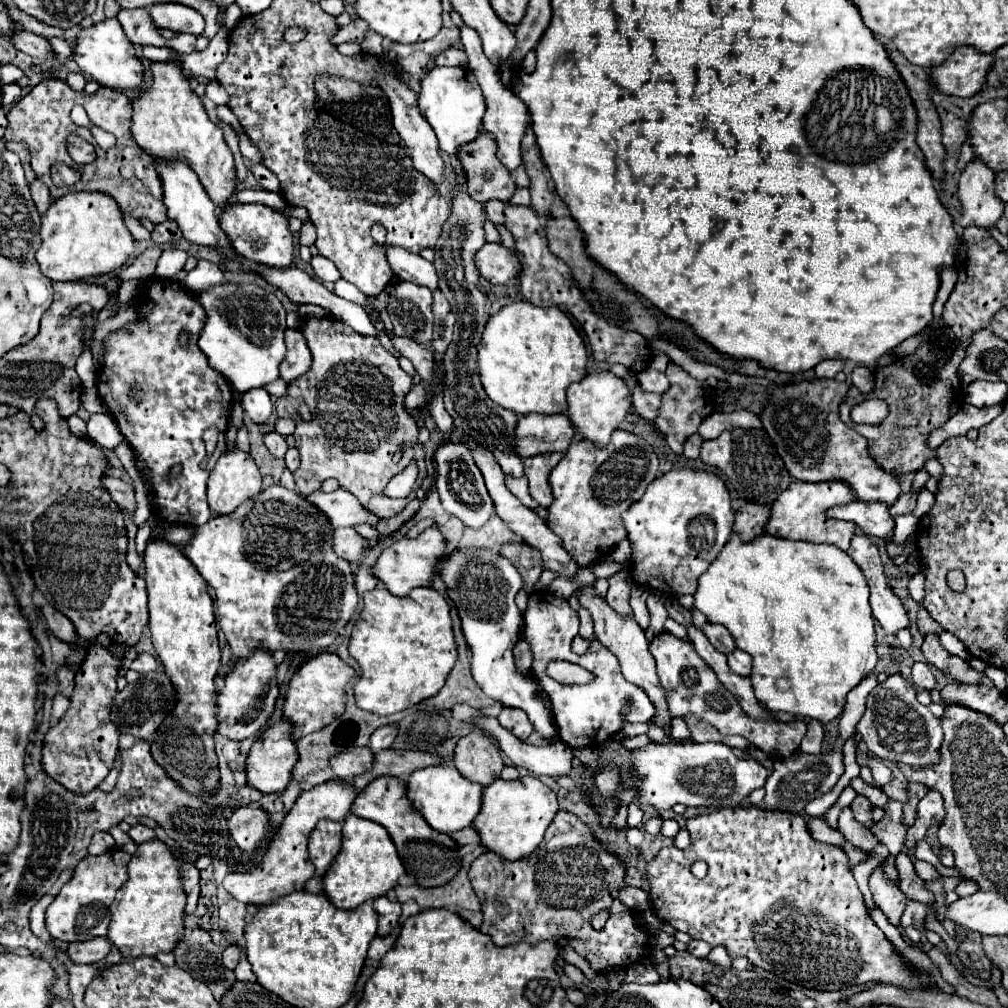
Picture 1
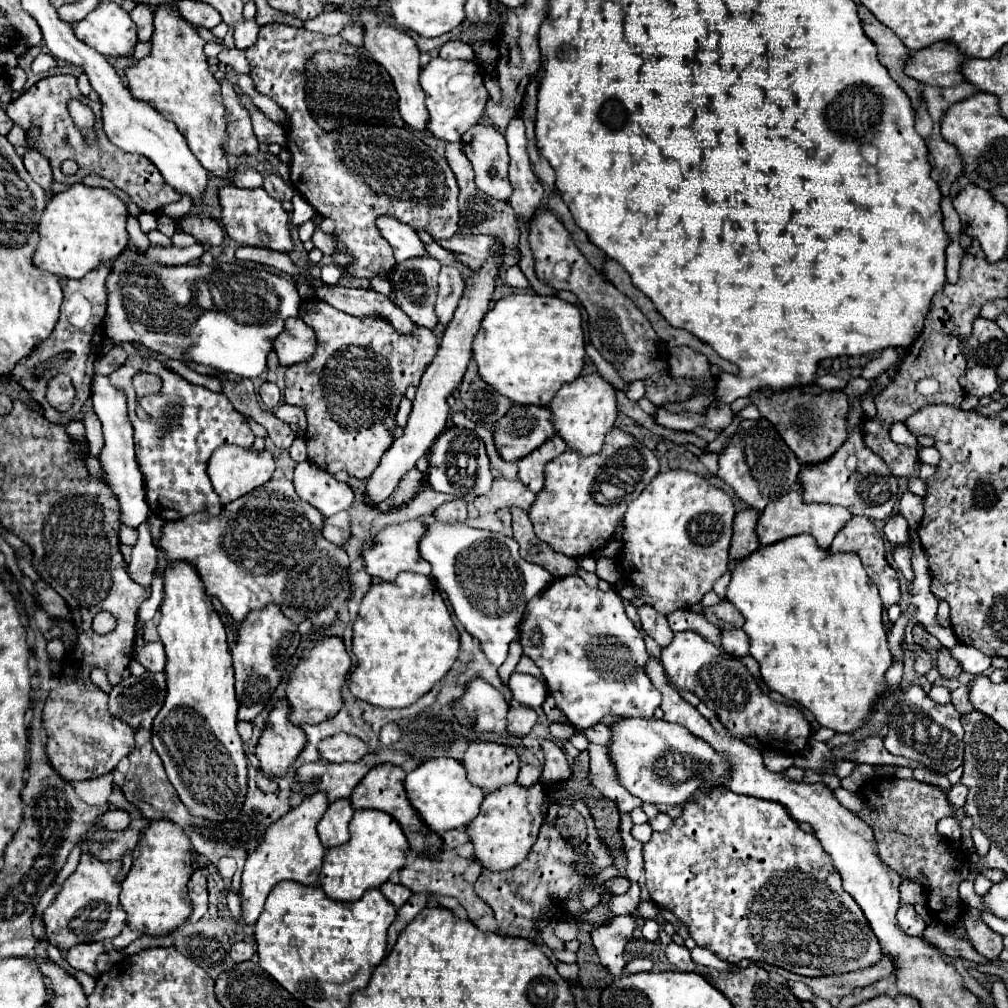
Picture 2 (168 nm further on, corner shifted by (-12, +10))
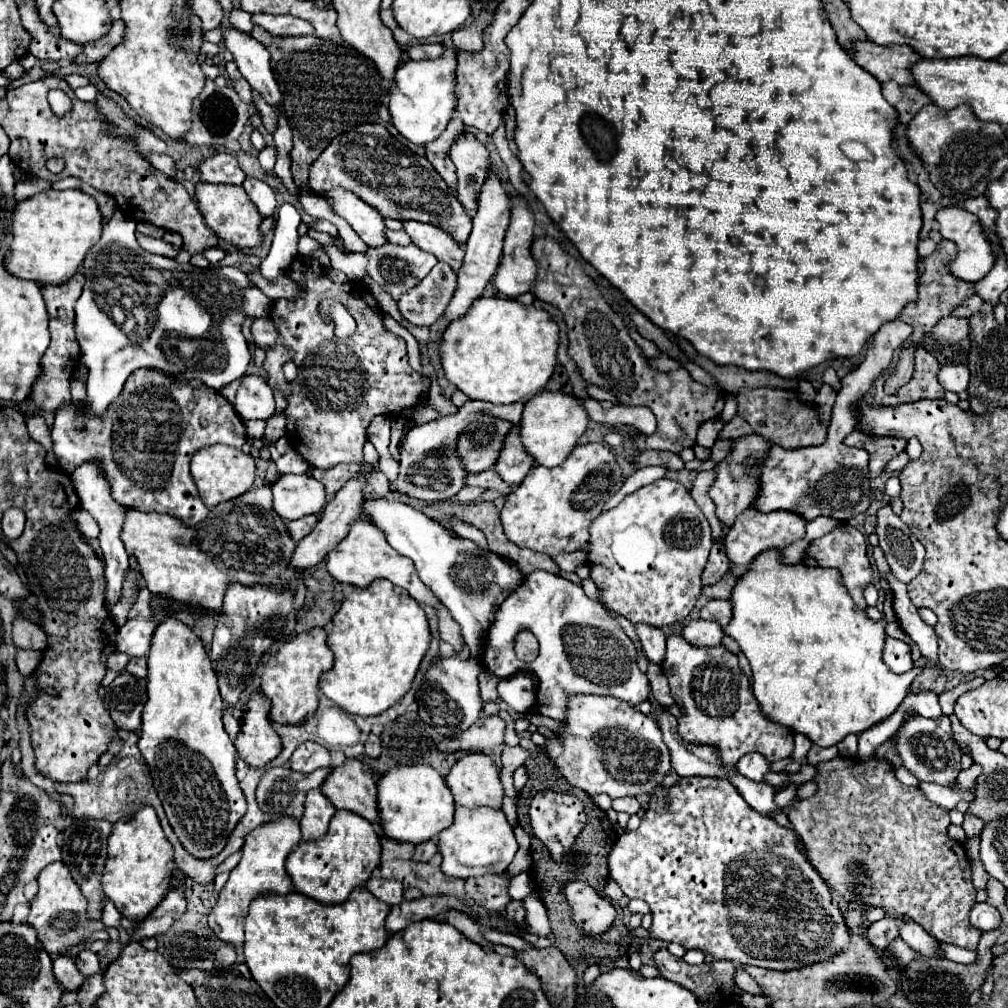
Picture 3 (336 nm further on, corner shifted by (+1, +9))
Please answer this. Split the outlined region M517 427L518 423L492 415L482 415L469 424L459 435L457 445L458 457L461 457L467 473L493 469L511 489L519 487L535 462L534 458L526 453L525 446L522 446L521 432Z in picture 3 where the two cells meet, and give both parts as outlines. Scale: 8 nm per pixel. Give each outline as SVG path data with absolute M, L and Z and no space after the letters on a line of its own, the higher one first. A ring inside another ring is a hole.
M482 415L477 421L469 424L469 427L466 427L459 435L457 445L458 457L461 457L462 465L465 465L467 473L473 474L493 469L498 455L501 454L502 443L505 443L506 435L517 427L518 423L492 415Z
M520 429L510 430L505 443L502 443L501 454L498 455L493 470L501 476L507 486L514 489L519 487L534 465L534 458L530 457L525 446L522 446Z

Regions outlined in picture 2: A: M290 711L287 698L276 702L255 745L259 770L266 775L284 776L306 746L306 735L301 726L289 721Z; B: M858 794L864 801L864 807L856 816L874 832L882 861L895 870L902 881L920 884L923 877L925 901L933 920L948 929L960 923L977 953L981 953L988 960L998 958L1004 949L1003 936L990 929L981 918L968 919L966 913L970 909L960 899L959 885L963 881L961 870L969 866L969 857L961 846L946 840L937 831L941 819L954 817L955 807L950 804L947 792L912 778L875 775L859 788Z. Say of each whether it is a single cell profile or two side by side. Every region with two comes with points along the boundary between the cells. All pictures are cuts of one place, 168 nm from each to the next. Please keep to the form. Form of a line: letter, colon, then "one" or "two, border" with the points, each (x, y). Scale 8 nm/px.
A: one
B: one

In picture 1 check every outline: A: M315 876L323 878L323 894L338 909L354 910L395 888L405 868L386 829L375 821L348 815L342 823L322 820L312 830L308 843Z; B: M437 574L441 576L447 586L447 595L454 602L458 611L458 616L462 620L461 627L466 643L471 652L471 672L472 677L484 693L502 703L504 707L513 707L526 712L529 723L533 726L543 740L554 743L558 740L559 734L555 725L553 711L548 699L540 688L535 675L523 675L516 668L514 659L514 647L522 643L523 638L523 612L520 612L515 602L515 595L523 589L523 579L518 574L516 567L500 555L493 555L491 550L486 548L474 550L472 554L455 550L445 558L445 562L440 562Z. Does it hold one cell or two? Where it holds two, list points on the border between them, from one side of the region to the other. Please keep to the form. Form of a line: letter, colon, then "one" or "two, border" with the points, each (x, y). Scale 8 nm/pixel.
A: two, border (342, 823), (341, 847), (322, 875), (323, 877)
B: one

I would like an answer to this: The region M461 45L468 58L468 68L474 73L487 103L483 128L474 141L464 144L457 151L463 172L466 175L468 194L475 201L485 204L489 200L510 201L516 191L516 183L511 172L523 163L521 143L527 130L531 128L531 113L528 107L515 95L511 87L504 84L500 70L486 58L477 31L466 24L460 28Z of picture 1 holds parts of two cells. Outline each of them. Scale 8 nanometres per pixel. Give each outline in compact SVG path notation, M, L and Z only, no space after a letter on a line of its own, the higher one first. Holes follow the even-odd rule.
M464 24L463 27L460 28L460 32L461 45L468 58L468 68L474 73L475 79L477 79L487 103L482 131L496 140L498 144L497 157L503 166L506 166L508 171L512 172L523 163L521 143L523 143L527 130L531 128L531 113L523 101L515 95L511 87L504 84L500 76L500 70L484 55L482 43L477 31L473 31L473 29Z
M483 132L474 141L464 144L457 151L458 160L461 161L463 172L466 175L468 194L481 204L485 204L489 200L510 201L517 188L510 175L511 172L497 157L497 147L496 140Z

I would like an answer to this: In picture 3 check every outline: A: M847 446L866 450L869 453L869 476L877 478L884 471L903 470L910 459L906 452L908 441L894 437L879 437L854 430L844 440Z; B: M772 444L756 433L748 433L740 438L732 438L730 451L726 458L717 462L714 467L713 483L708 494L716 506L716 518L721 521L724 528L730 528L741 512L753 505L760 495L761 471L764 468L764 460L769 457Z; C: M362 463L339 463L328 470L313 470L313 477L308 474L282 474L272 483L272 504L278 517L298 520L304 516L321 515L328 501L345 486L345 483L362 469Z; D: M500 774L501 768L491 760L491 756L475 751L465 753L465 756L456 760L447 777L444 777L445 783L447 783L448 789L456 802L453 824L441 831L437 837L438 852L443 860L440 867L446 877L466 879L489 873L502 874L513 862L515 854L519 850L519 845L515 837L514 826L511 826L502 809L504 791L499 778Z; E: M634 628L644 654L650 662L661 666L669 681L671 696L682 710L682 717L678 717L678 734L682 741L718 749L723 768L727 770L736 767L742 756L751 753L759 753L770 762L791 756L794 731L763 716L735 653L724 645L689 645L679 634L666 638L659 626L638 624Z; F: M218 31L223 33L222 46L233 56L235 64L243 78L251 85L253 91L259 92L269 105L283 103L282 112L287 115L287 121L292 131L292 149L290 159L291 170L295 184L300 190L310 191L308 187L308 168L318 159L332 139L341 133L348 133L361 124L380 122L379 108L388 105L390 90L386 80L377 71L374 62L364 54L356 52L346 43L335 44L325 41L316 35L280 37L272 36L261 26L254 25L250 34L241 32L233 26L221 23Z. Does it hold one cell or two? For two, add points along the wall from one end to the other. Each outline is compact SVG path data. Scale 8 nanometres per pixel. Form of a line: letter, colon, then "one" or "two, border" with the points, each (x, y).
A: two, border (905, 449), (886, 464), (885, 470)
B: one
C: two, border (313, 477), (324, 487), (328, 500)
D: two, border (456, 805), (472, 808), (490, 806), (501, 809)
E: two, border (666, 638), (665, 652), (660, 664)
F: two, border (250, 35), (269, 53), (270, 66), (281, 94), (281, 101)

